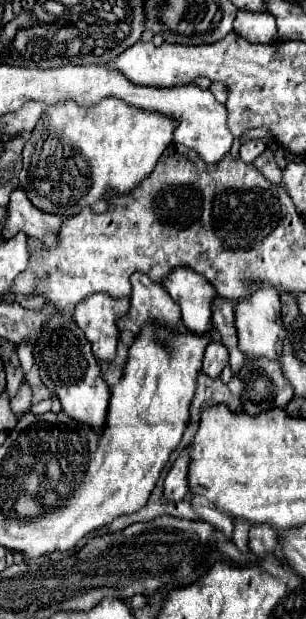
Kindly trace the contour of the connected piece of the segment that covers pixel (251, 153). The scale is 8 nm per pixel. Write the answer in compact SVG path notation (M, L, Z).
M243 140L241 148L239 148L239 158L243 162L253 162L257 156L261 156L265 152L267 144L263 140Z

